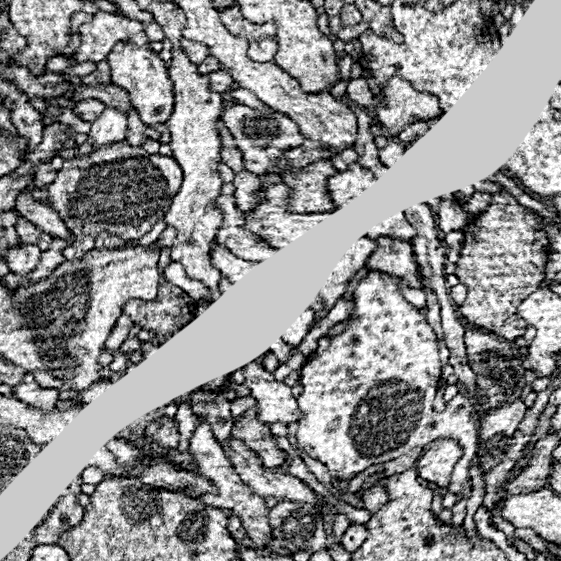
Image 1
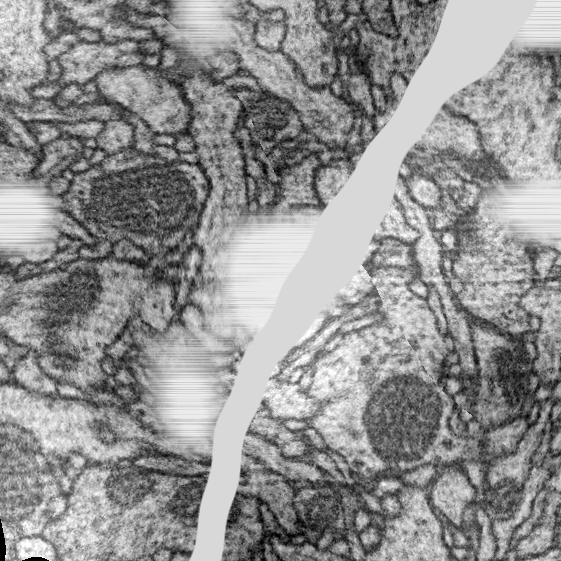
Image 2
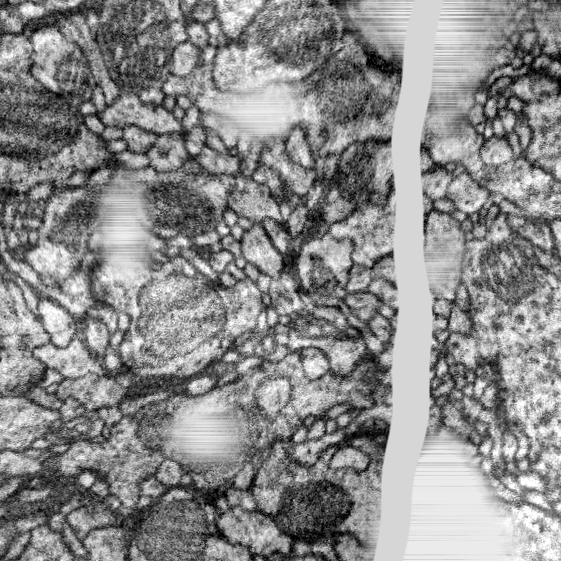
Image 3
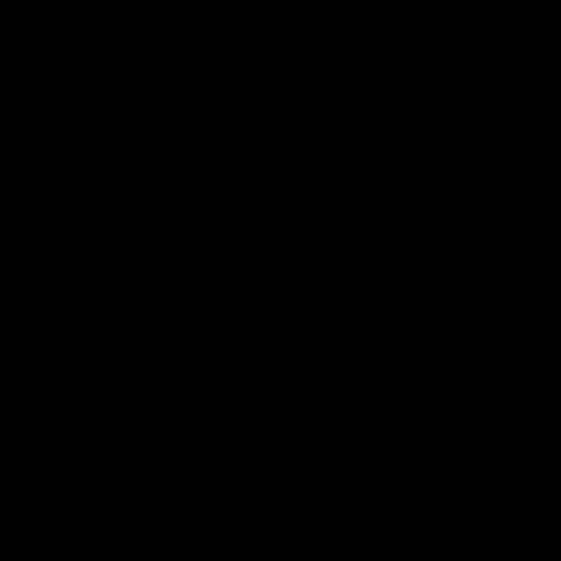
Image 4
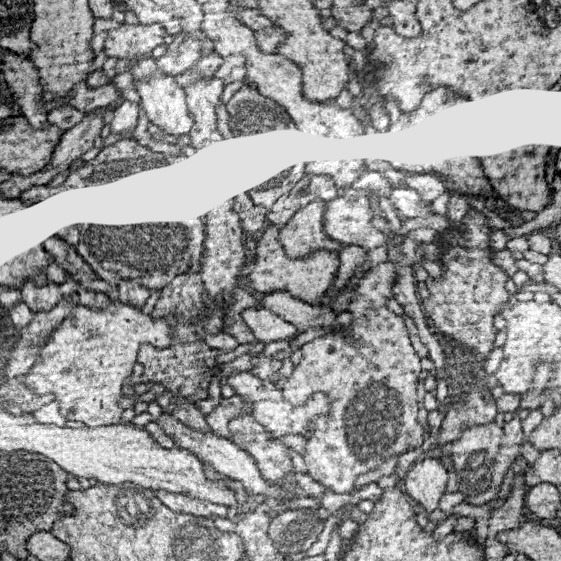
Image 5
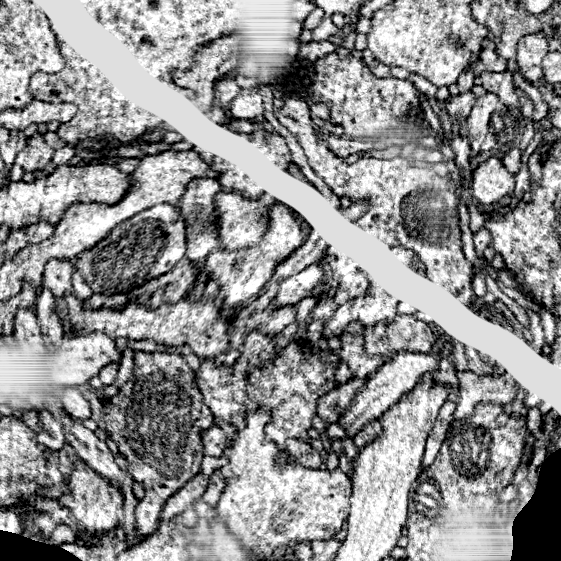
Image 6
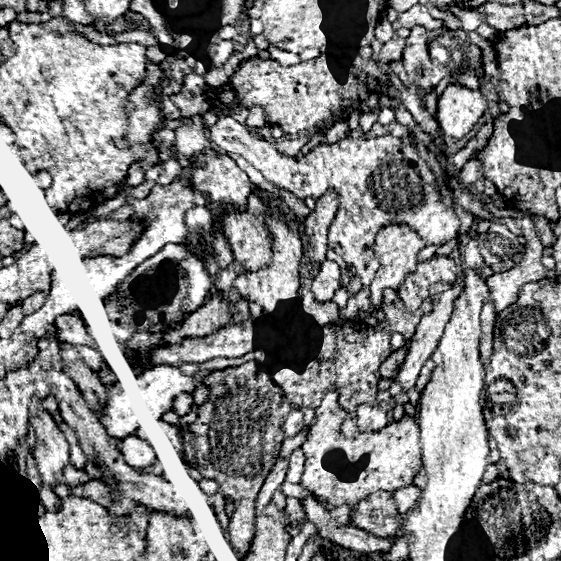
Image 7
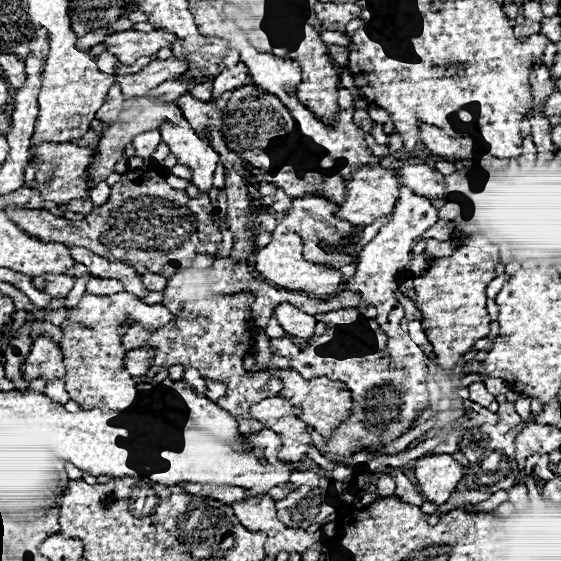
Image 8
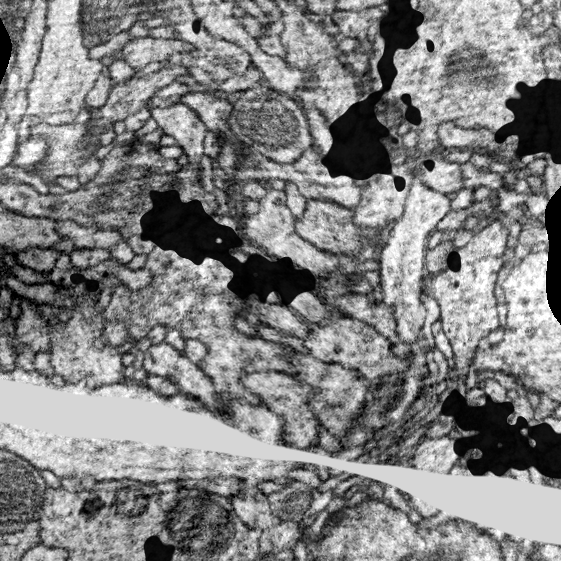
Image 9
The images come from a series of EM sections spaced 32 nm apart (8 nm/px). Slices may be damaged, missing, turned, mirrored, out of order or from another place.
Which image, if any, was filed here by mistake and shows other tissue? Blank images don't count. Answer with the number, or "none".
3

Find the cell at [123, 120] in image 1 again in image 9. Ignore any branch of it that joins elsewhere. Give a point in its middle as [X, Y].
[136, 121]

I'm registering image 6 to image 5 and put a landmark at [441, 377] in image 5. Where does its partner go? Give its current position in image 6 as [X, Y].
[418, 140]

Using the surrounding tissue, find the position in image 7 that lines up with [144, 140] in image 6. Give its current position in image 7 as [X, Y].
[126, 186]

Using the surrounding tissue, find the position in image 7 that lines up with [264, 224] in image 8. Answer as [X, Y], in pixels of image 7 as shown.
[241, 314]

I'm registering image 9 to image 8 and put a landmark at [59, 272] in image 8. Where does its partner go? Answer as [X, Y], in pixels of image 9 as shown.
[41, 245]

